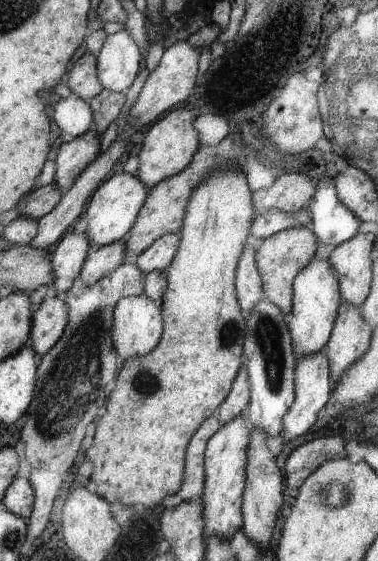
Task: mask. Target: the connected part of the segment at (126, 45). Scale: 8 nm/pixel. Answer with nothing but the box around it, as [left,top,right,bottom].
[96,23,141,92]

